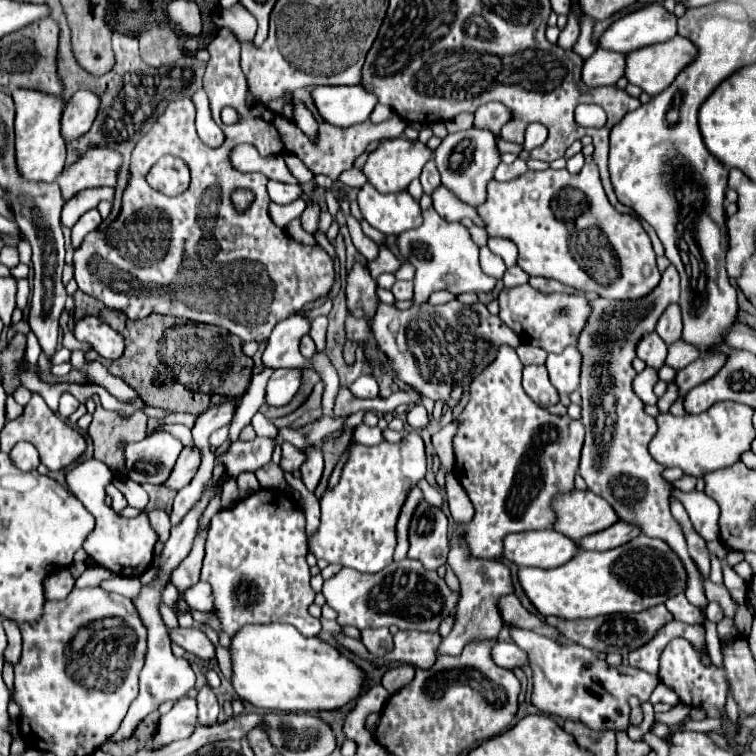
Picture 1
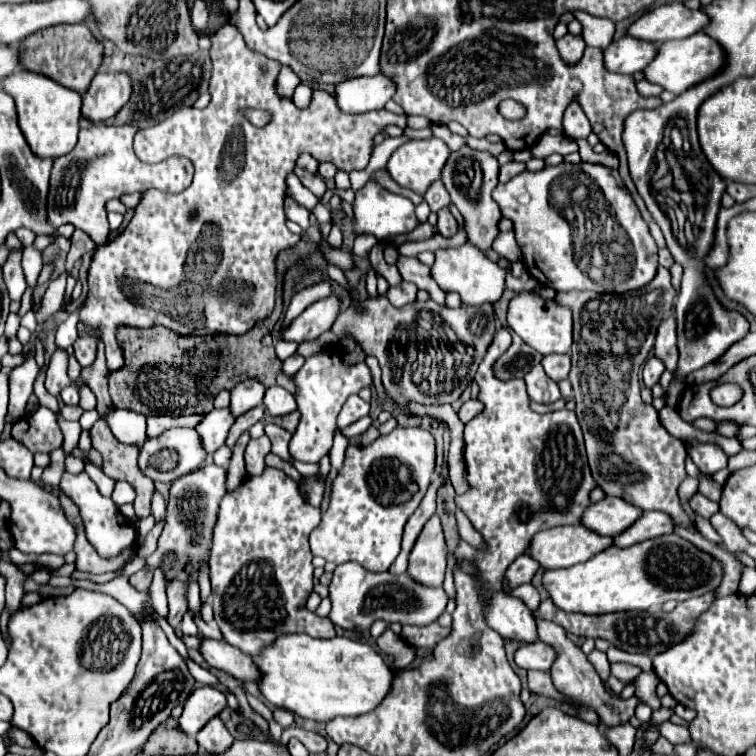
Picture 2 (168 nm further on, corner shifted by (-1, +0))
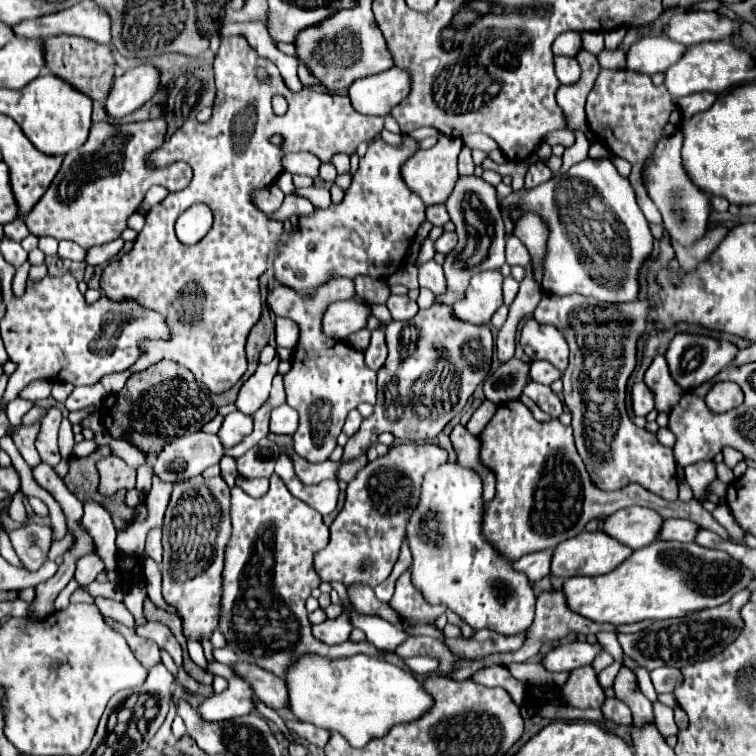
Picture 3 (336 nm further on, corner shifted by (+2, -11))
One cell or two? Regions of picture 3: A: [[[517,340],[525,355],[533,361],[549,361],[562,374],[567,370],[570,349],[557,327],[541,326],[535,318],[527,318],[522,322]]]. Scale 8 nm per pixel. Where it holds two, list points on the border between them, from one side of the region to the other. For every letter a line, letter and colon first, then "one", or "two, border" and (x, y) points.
A: one

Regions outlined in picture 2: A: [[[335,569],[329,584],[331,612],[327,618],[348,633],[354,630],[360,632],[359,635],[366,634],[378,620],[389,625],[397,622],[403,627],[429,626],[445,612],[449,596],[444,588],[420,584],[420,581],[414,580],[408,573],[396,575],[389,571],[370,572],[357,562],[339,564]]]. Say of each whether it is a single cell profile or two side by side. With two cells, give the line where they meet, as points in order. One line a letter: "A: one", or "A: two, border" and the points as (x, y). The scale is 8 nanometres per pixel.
A: one

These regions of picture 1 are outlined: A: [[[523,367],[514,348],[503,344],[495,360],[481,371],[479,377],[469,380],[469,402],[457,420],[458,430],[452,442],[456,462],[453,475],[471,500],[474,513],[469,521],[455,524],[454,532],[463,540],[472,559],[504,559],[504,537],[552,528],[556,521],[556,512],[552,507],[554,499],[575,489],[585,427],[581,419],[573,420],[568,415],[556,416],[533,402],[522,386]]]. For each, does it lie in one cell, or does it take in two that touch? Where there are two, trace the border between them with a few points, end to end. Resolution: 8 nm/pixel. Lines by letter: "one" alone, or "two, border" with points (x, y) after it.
A: one

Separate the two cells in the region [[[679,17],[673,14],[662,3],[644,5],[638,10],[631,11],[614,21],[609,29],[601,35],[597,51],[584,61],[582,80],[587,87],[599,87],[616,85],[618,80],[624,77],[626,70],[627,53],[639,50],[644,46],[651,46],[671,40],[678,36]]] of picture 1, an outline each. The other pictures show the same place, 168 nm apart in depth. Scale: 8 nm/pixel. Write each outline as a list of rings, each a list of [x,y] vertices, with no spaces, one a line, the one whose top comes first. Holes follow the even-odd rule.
[[[662,3],[644,5],[614,21],[609,29],[601,35],[598,47],[627,54],[644,46],[666,42],[678,36],[678,20],[679,17],[675,16],[673,11],[663,6]]]
[[[597,47],[597,51],[584,61],[582,80],[587,87],[616,85],[624,77],[627,54]]]

